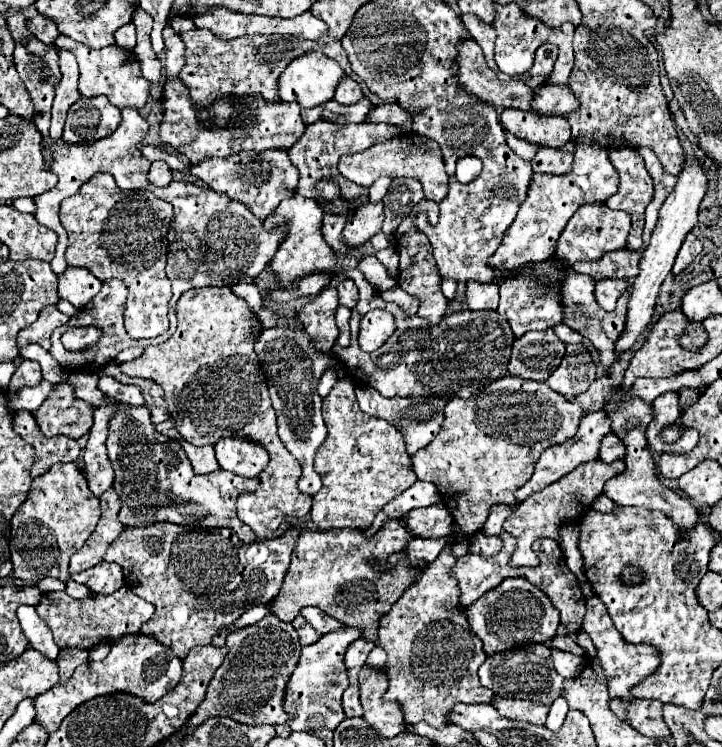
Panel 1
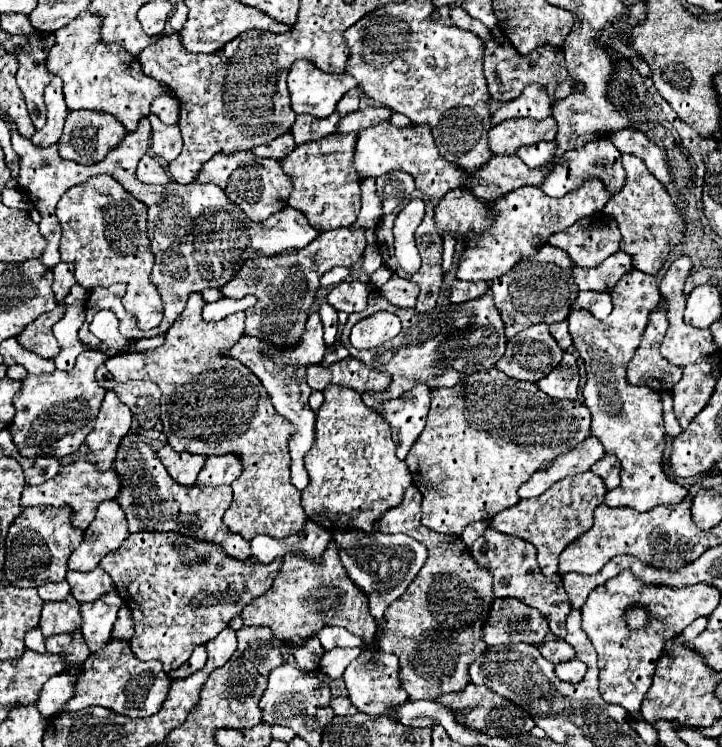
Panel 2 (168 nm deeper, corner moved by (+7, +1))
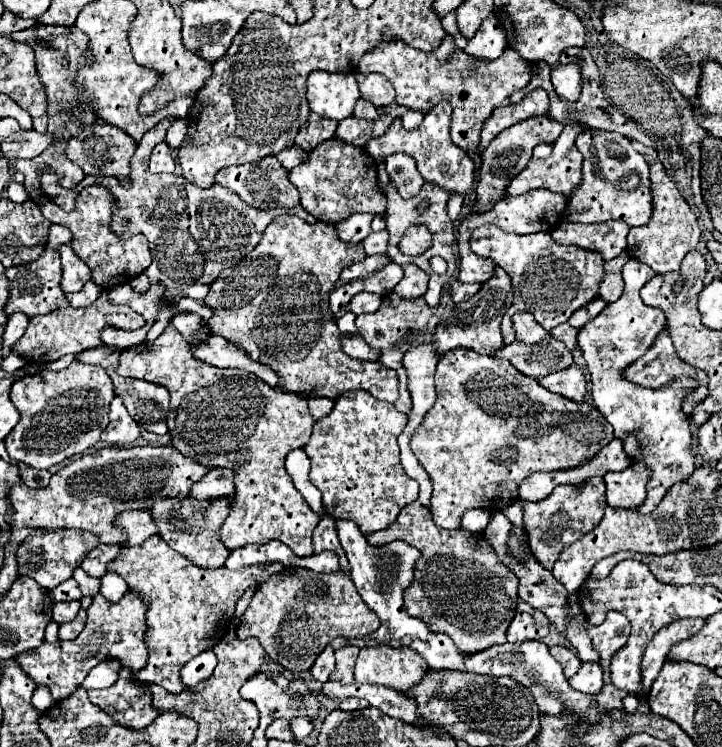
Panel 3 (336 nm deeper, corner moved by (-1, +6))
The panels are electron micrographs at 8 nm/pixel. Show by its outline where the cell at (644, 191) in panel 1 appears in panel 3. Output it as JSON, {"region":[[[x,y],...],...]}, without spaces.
{"region":[[[632,142],[632,146],[636,152],[640,152],[646,158],[646,162],[650,166],[652,218],[648,220],[648,224],[644,224],[640,228],[630,228],[630,232],[628,232],[628,254],[630,254],[630,258],[636,258],[636,260],[648,264],[656,274],[668,274],[668,272],[678,270],[682,258],[690,250],[696,248],[696,244],[700,240],[698,220],[696,220],[696,214],[690,210],[688,202],[682,198],[676,184],[666,174],[662,162],[658,160],[658,152],[640,144],[640,142]]]}

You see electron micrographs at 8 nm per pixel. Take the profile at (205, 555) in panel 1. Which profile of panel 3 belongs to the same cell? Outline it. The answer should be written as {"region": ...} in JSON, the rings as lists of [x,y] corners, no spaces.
{"region":[[[160,536],[146,538],[144,544],[124,548],[120,558],[108,564],[108,572],[120,574],[126,584],[146,604],[146,646],[148,664],[136,672],[138,680],[164,686],[168,692],[184,690],[180,682],[180,668],[204,650],[216,646],[234,618],[238,598],[250,588],[260,588],[272,574],[280,572],[280,564],[246,566],[244,570],[202,570],[176,554]]]}

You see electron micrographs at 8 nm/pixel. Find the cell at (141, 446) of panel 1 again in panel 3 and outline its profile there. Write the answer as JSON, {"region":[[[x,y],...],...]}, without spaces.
{"region":[[[160,498],[150,508],[150,514],[160,530],[160,538],[176,552],[190,558],[194,564],[204,568],[218,568],[224,566],[230,550],[220,542],[220,526],[230,512],[232,498],[216,498],[216,502],[196,502],[196,498]]]}

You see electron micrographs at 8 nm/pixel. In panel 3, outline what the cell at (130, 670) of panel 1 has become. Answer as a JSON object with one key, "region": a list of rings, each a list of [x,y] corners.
{"region":[[[126,666],[120,668],[120,678],[116,680],[114,686],[104,690],[90,690],[90,700],[126,728],[136,728],[136,730],[146,728],[158,716],[156,710],[152,710],[152,698],[148,698],[148,684],[140,682],[136,674]]]}

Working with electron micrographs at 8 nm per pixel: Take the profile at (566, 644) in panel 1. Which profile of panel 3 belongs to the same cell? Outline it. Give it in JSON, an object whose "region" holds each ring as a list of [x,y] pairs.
{"region":[[[550,646],[550,654],[562,664],[566,678],[570,678],[572,674],[578,672],[578,668],[582,666],[582,660],[576,656],[574,650],[566,648],[566,646]]]}

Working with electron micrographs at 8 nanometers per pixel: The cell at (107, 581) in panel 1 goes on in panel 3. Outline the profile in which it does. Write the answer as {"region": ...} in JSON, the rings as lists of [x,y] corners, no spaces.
{"region":[[[76,568],[72,578],[80,584],[80,590],[82,590],[84,596],[96,596],[98,594],[98,590],[100,590],[100,578],[92,578],[82,568]]]}

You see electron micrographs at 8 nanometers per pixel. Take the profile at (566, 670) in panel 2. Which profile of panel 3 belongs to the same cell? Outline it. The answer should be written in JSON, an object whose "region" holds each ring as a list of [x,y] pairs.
{"region":[[[584,662],[580,670],[570,678],[570,686],[574,690],[596,694],[602,688],[602,668],[598,662]]]}

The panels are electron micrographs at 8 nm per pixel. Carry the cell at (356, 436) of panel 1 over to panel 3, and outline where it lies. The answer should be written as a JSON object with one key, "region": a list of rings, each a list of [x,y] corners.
{"region":[[[348,390],[336,398],[328,418],[314,424],[304,452],[312,460],[310,480],[322,492],[324,512],[334,520],[354,520],[368,536],[390,526],[398,512],[418,498],[418,484],[404,474],[396,438],[406,426],[406,416],[394,404],[372,398],[366,390]]]}

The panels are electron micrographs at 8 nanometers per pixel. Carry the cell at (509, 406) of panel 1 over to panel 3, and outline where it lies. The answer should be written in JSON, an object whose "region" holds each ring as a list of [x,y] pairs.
{"region":[[[456,348],[452,350],[450,354],[444,354],[438,362],[438,368],[436,368],[436,404],[434,408],[426,414],[424,422],[420,424],[420,428],[416,430],[416,434],[412,436],[412,452],[416,454],[416,458],[420,460],[420,464],[424,466],[424,470],[428,472],[430,480],[432,480],[432,498],[430,498],[430,512],[432,512],[432,518],[436,522],[436,526],[440,528],[446,528],[446,530],[456,530],[460,528],[460,518],[464,514],[464,510],[472,510],[472,508],[482,508],[482,510],[488,510],[488,512],[496,512],[500,508],[506,508],[510,506],[516,498],[518,498],[518,484],[528,478],[532,472],[552,472],[552,470],[564,470],[564,468],[572,468],[572,466],[578,466],[586,460],[590,460],[604,444],[608,444],[614,434],[612,434],[612,426],[606,422],[606,418],[590,404],[586,402],[572,402],[560,394],[552,394],[550,390],[544,390],[544,386],[540,386],[536,380],[520,374],[508,360],[502,360],[502,358],[496,358],[496,356],[482,356],[482,354],[476,354],[474,350],[468,350],[468,348]]]}

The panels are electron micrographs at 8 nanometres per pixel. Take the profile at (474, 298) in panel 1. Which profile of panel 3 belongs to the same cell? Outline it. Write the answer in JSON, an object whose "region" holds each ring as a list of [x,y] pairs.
{"region":[[[454,282],[452,288],[450,288],[452,300],[454,300],[456,304],[468,300],[468,298],[474,296],[478,290],[480,290],[480,284],[462,284],[462,282]]]}

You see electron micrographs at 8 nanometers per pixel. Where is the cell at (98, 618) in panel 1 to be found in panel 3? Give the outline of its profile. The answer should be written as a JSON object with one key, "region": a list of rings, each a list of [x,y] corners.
{"region":[[[72,600],[72,602],[56,602],[54,604],[54,610],[52,610],[52,620],[56,620],[58,624],[62,622],[70,622],[76,618],[80,610],[80,602],[78,600]]]}

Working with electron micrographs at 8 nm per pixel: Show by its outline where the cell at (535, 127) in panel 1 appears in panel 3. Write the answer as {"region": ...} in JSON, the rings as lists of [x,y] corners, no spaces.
{"region":[[[536,116],[524,122],[518,122],[506,130],[502,130],[484,150],[482,154],[482,166],[480,166],[480,180],[476,184],[476,204],[472,208],[472,212],[486,212],[490,210],[502,196],[506,190],[506,184],[520,172],[524,170],[524,166],[528,164],[528,160],[532,158],[532,148],[536,144],[554,144],[556,138],[560,136],[564,126],[560,126],[560,122],[552,122],[552,118],[548,116]]]}

